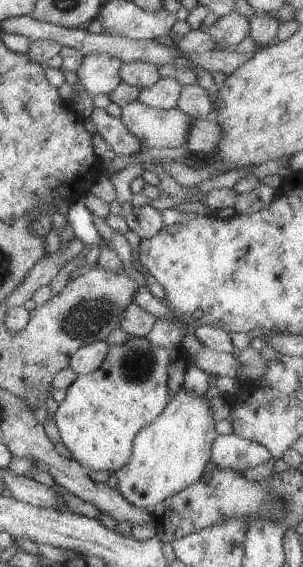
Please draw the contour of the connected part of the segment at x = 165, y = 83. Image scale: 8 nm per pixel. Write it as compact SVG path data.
M171 77L160 78L151 87L142 89L138 99L147 107L167 111L177 108L182 86L179 81L171 79Z

